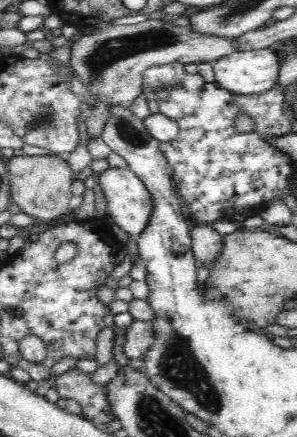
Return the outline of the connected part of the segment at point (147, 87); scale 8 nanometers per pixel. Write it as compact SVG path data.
M174 61L168 64L150 64L142 70L142 94L148 104L148 110L151 114L158 114L159 108L154 99L154 90L158 86L166 84L176 84L184 76L184 64Z

